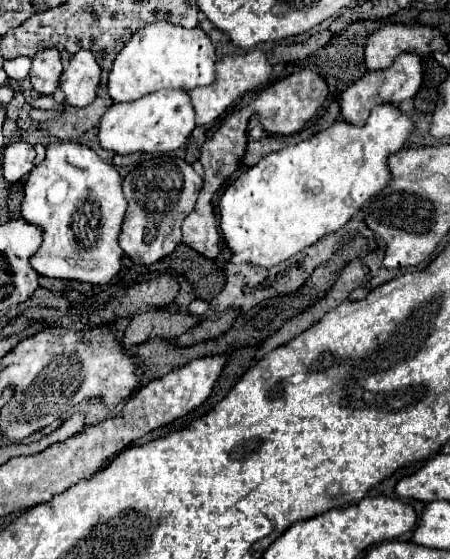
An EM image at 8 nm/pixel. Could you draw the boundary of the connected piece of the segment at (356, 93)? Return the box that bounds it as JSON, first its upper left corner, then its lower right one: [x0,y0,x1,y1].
[341,52,423,126]

